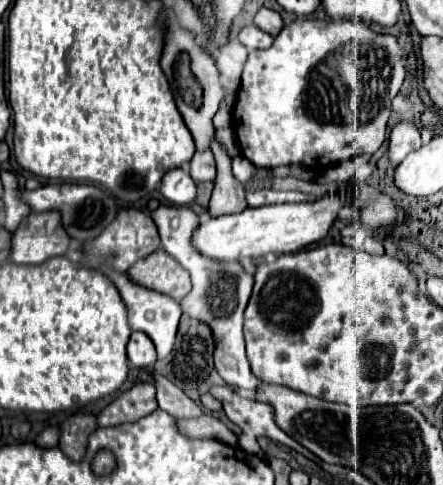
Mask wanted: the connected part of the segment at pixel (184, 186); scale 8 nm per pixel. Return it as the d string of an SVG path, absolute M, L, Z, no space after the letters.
M188 167L184 171L170 171L166 179L162 179L160 193L174 207L190 207L196 199L196 183L188 175Z

